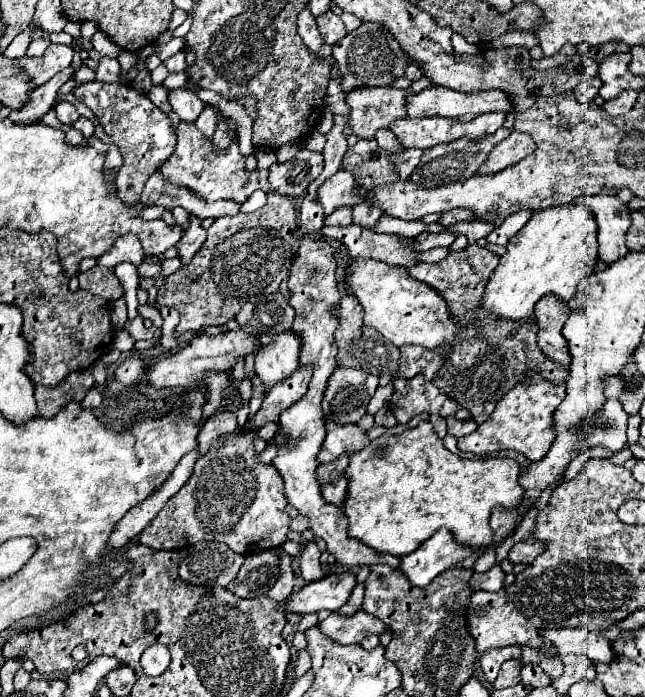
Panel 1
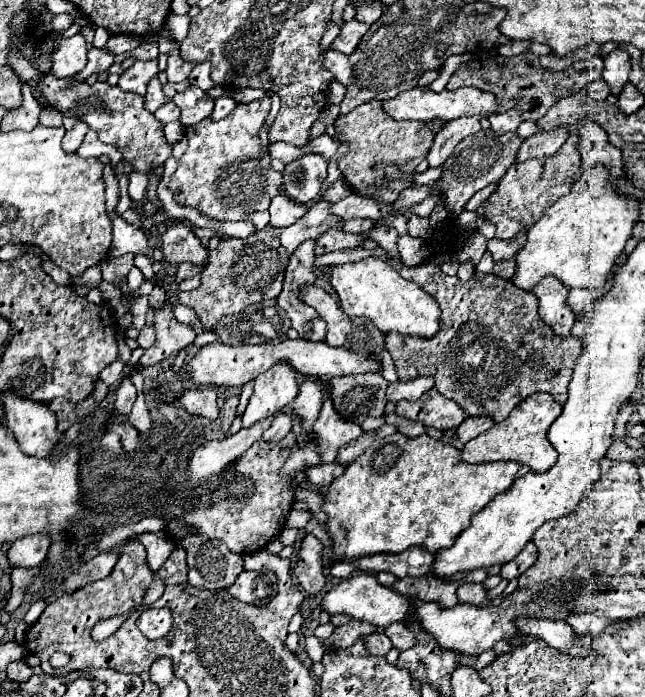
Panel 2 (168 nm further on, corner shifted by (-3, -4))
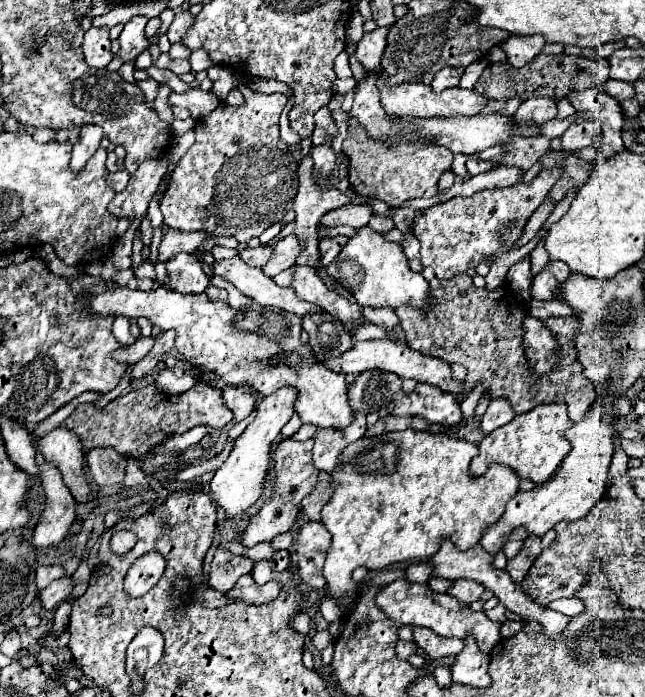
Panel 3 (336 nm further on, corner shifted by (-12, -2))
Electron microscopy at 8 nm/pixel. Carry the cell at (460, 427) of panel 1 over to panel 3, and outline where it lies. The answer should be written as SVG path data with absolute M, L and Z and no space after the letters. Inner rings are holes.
M492 398L486 414L482 416L480 430L484 434L490 434L492 430L496 430L496 428L512 422L514 416L516 414L514 414L514 410L512 410L512 406L510 406L510 402L506 398Z

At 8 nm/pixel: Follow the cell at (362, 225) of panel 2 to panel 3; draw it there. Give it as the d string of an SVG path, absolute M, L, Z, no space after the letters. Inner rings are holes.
M374 214L374 216L370 218L368 226L370 226L372 230L376 230L376 232L386 234L386 232L390 232L390 230L394 228L394 220L392 220L392 216L376 216L376 214Z

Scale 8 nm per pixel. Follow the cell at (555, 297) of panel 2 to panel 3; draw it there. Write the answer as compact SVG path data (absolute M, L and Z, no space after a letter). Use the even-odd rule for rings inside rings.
M562 260L548 262L548 264L538 272L538 276L534 278L532 298L536 298L536 300L554 300L560 284L562 284L568 276L570 276L570 270L568 270L566 262L562 262Z

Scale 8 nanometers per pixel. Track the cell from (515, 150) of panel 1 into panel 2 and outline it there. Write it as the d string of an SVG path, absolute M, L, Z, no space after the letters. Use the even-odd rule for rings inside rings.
M563 128L533 134L523 140L523 144L515 156L515 162L527 162L531 158L549 158L565 144L565 140L567 140L567 132Z

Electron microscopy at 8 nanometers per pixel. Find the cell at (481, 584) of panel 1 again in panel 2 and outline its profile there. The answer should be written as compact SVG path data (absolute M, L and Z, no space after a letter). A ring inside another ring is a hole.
M461 584L457 590L457 598L459 598L459 602L479 606L487 600L487 592L489 590L483 584Z

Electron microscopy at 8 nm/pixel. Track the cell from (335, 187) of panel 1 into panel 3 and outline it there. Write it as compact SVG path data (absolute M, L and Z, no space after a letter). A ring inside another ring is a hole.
M286 236L284 240L280 240L274 248L272 248L272 258L266 262L266 266L262 268L262 272L270 278L274 278L276 274L280 274L282 270L294 266L296 258L300 254L300 244L296 236Z

